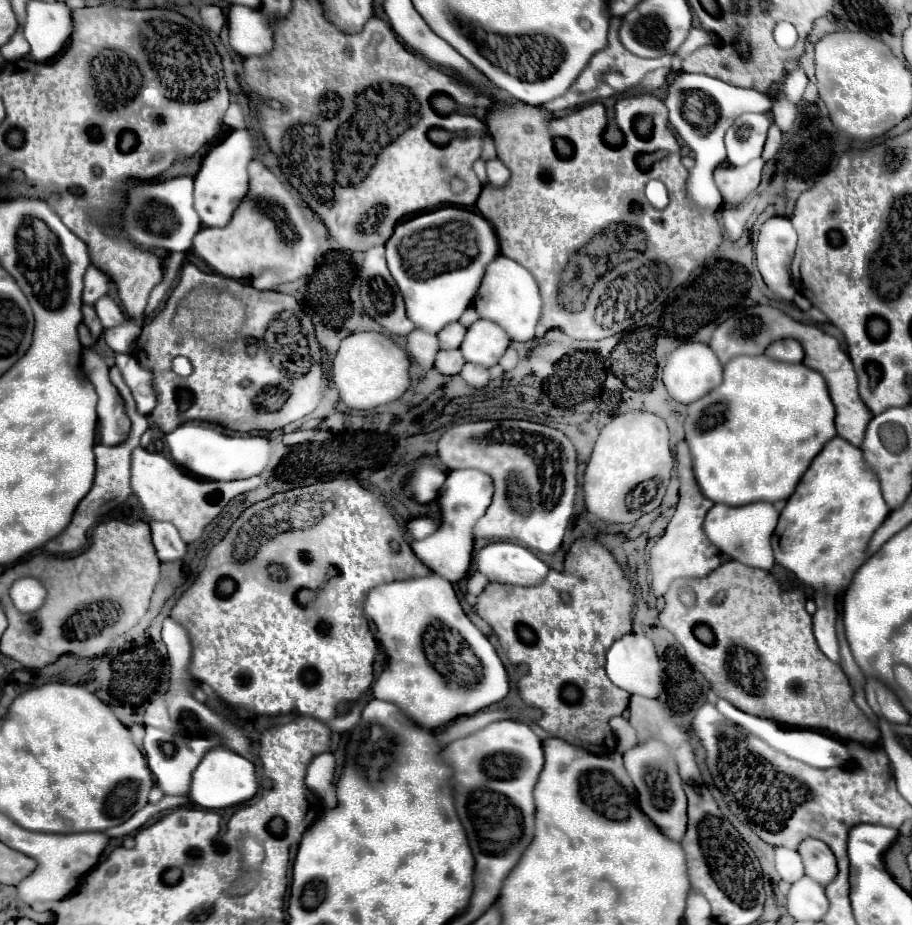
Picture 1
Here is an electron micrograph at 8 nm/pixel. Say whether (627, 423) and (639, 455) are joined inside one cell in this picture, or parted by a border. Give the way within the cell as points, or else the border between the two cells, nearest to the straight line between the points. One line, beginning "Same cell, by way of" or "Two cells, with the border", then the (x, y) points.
Same cell, by way of (636, 439)

